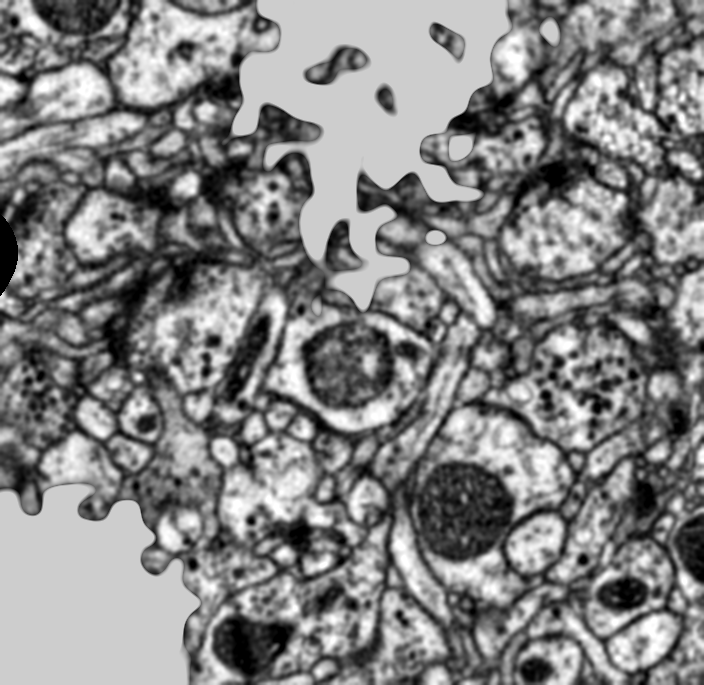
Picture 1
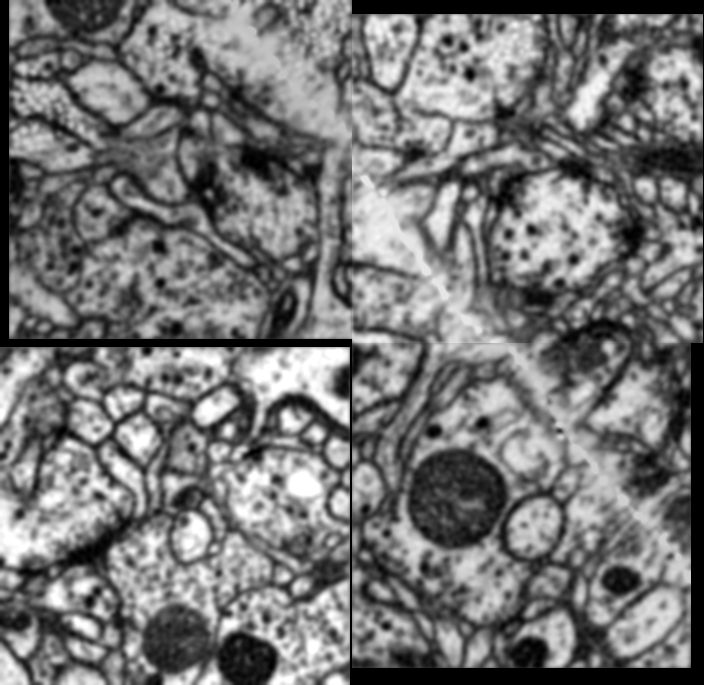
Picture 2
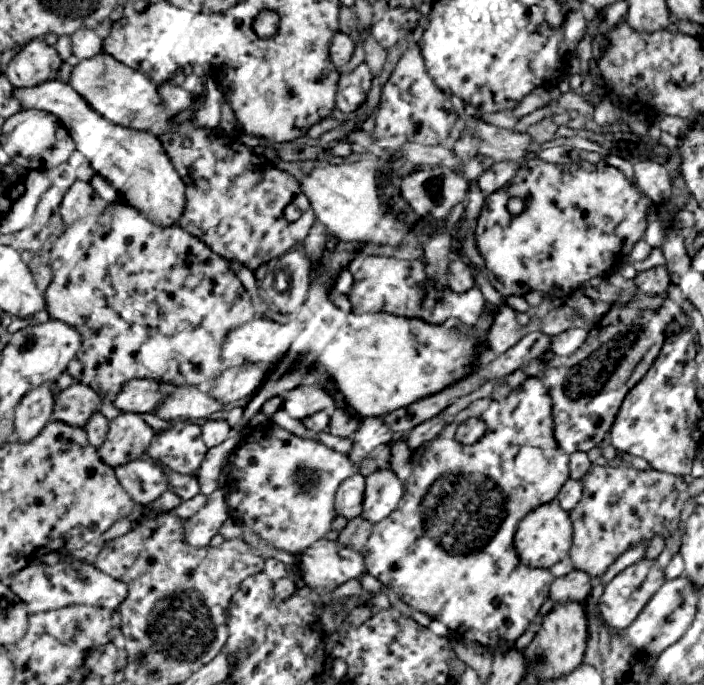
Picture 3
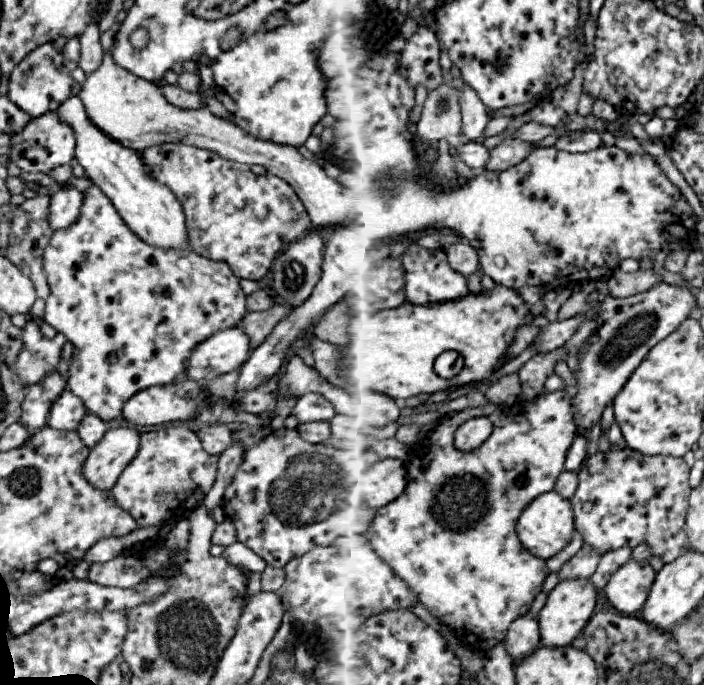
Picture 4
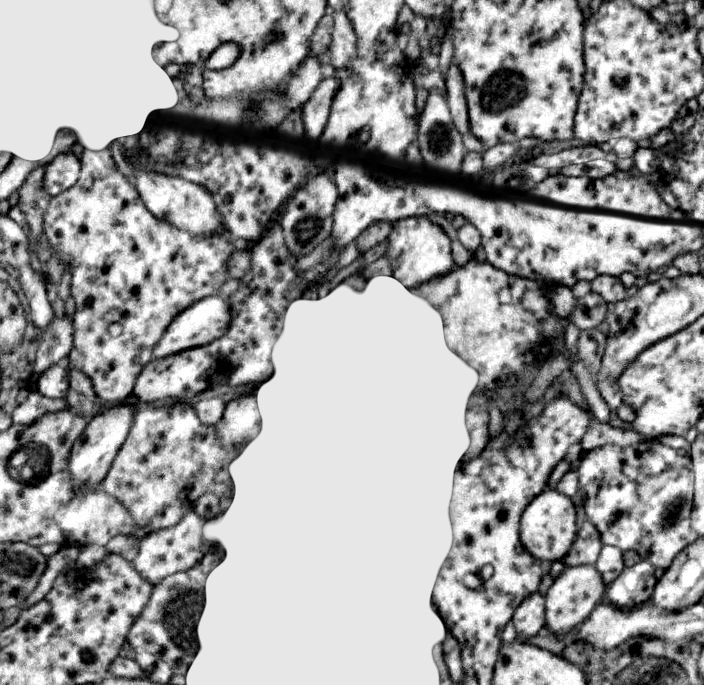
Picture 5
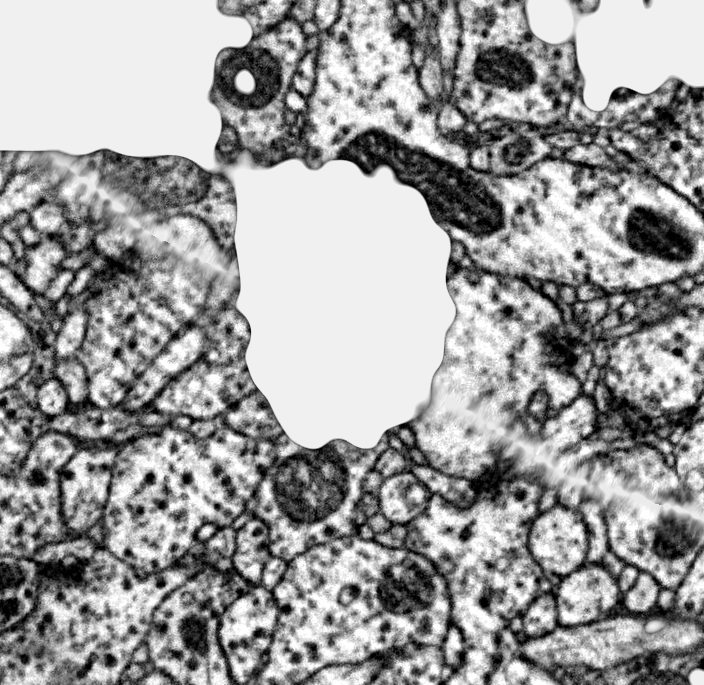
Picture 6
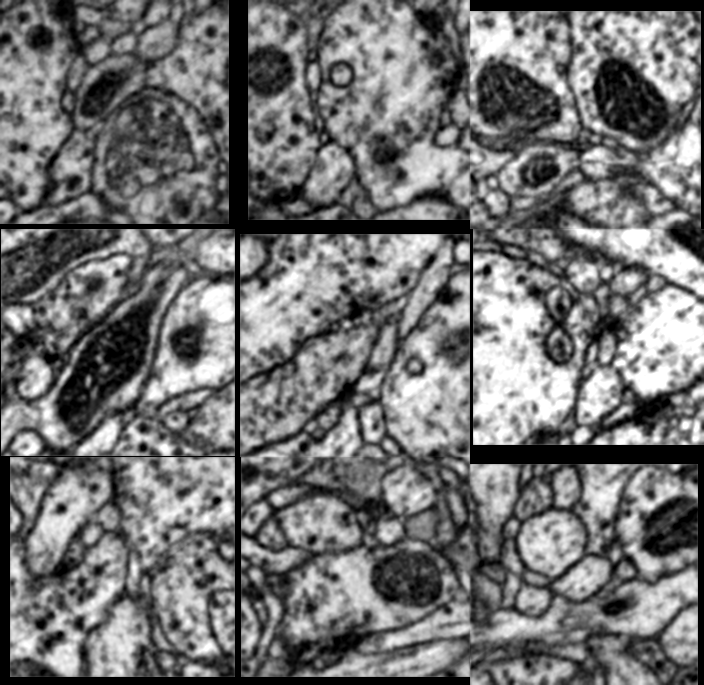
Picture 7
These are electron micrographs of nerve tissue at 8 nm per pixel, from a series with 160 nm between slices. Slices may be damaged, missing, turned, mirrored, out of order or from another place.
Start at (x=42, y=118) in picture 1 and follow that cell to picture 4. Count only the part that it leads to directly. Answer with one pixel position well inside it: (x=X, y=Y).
(x=130, y=111)

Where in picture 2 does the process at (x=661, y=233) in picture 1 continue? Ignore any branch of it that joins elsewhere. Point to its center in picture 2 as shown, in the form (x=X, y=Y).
(x=687, y=244)

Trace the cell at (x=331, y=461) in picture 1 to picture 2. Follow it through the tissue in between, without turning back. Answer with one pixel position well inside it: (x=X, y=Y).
(x=337, y=451)

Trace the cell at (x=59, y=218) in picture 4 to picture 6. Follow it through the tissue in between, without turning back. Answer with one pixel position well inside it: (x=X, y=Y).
(x=48, y=220)

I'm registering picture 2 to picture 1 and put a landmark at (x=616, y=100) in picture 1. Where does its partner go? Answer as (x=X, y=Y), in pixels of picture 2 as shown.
(x=610, y=108)

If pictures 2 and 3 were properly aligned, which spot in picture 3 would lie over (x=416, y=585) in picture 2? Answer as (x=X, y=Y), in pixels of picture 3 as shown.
(x=425, y=596)

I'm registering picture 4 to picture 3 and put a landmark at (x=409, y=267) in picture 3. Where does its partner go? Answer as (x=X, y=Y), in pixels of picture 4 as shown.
(x=409, y=257)

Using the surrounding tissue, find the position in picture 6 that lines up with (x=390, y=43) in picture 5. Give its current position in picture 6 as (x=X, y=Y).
(x=385, y=16)

